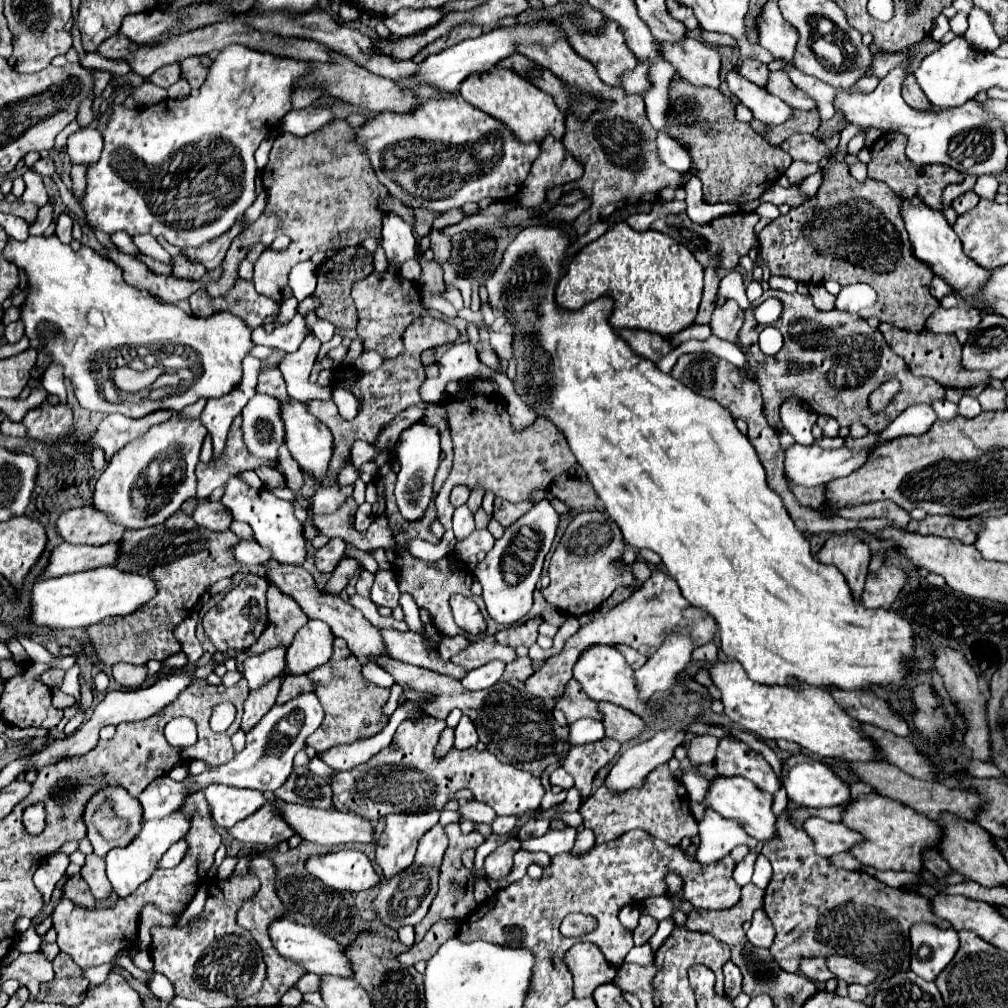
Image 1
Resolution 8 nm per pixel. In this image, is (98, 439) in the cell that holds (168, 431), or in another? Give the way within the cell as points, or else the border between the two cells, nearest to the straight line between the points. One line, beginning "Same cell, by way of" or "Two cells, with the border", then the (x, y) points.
Two cells, with the border (108, 463), (129, 442), (145, 436), (153, 426), (167, 422), (175, 414)

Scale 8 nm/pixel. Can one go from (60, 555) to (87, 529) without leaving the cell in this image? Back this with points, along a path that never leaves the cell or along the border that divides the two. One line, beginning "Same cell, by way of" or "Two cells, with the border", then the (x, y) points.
Two cells, with the border (62, 541), (68, 542), (69, 544), (89, 546), (102, 546), (103, 544), (112, 544), (113, 542), (118, 543)

